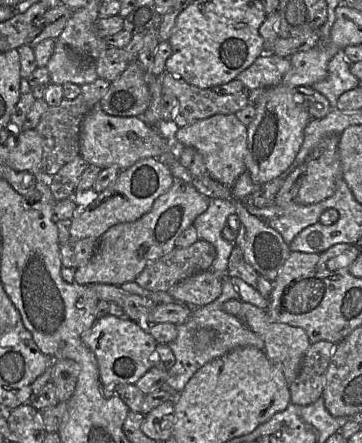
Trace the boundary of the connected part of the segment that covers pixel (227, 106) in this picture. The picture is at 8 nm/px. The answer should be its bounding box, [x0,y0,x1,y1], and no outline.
[162,72,249,128]

